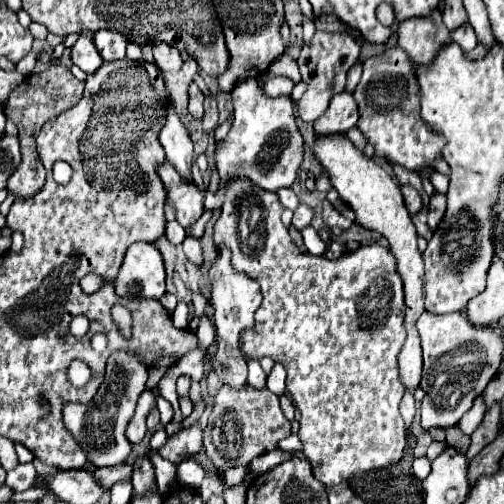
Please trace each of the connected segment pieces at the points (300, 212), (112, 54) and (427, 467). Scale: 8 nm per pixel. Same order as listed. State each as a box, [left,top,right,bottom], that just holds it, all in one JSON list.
[[293,203,313,231],[93,31,127,61],[413,457,431,479]]

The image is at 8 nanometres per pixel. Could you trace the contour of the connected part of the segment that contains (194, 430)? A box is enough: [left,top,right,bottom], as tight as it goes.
[159,423,201,465]

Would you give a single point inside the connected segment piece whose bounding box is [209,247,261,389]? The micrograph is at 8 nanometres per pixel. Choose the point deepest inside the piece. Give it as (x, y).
(235, 297)

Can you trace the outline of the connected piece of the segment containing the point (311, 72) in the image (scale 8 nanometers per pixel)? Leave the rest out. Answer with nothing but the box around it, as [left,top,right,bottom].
[297,31,361,123]

